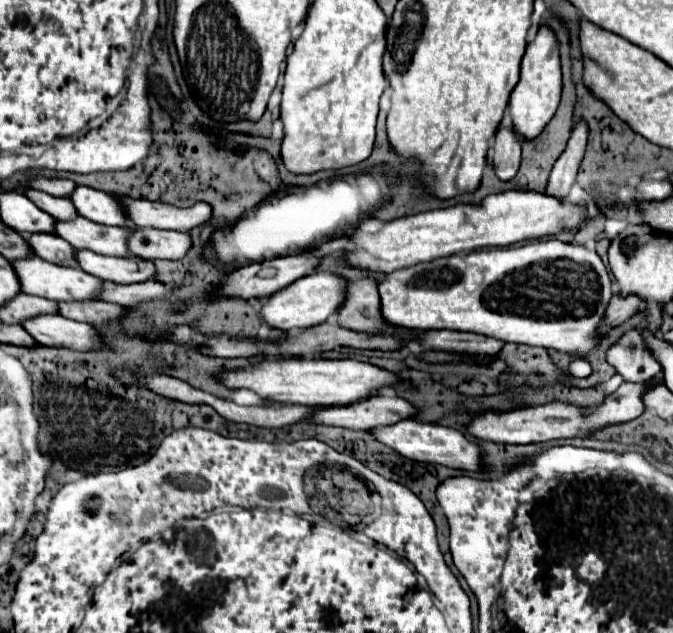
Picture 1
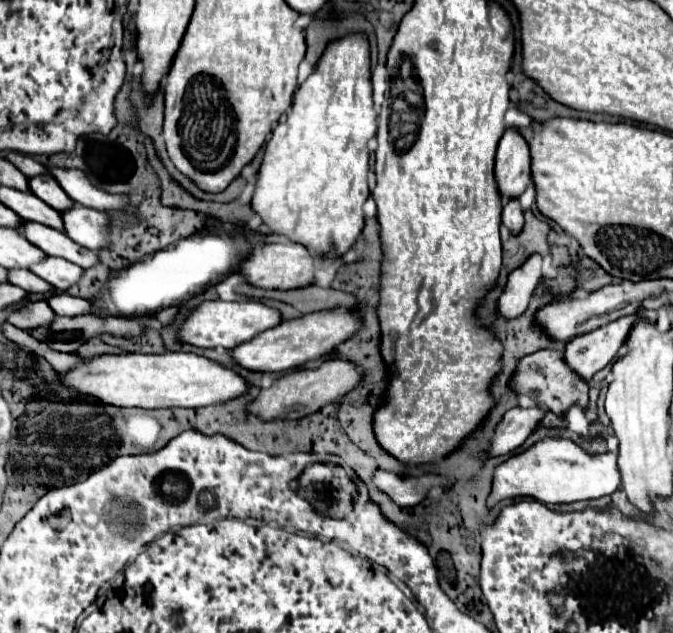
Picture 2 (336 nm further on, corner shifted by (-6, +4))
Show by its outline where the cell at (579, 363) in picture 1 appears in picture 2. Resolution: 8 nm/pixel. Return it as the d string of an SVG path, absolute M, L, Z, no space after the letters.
M625 316L589 334L571 338L563 350L565 364L583 380L593 378L615 358L615 354L625 342L625 334L629 334L631 322L633 316Z

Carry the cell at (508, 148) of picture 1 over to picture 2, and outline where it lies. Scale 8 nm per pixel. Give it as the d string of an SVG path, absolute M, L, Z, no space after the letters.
M513 198L513 200L507 200L503 204L503 222L505 226L511 230L511 232L517 232L521 230L523 226L523 210L521 210L521 204L519 204L519 198Z

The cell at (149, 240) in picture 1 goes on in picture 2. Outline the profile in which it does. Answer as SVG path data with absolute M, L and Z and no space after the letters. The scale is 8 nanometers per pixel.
M75 204L73 208L63 212L65 216L65 234L89 250L101 250L109 244L111 228L109 214L93 208L85 208Z

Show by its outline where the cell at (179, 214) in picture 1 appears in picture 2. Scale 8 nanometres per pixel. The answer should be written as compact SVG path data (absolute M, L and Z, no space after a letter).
M49 168L49 172L55 176L55 180L61 184L61 188L67 192L71 200L75 200L81 206L95 208L95 210L123 210L129 206L127 194L111 194L99 186L95 186L87 174L81 170L61 170L61 168Z

